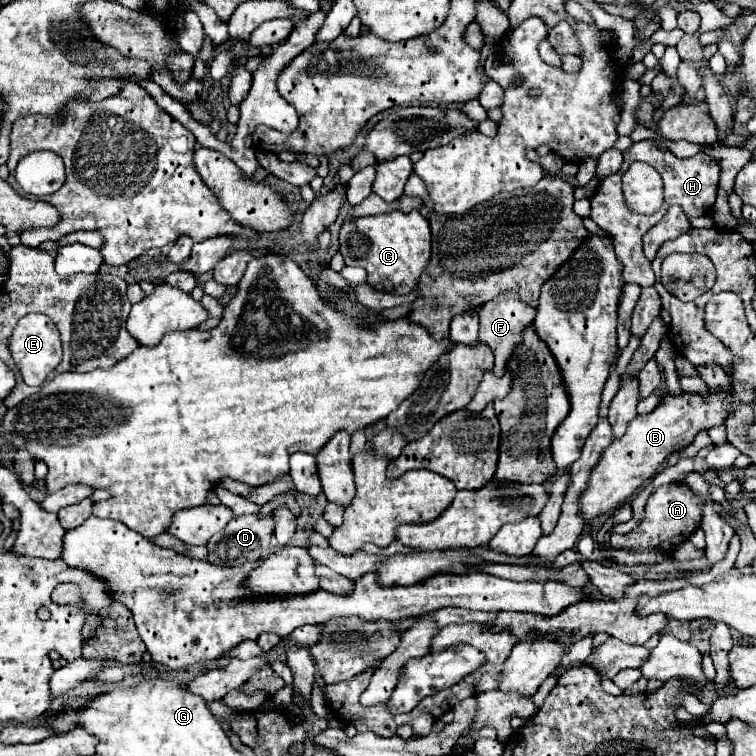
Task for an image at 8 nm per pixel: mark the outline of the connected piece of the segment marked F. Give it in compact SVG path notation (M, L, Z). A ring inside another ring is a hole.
M498 295L496 299L484 303L480 307L480 333L478 333L478 341L488 345L494 353L494 369L492 373L496 377L504 375L506 371L506 365L508 365L508 359L514 351L516 345L520 345L520 339L522 339L522 331L524 327L530 327L534 323L534 317L536 317L536 311L532 307L528 307L526 303L522 303L518 299L518 295Z

